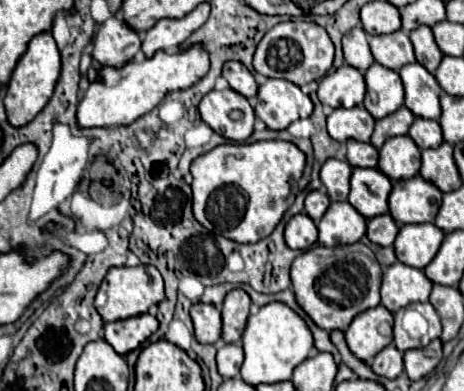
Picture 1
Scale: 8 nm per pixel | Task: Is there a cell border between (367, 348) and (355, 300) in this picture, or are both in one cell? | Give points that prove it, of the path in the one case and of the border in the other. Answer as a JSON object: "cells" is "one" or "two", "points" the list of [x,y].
{"cells":"two","points":[[344,332],[354,321],[354,318],[359,316],[359,313],[364,313],[367,309],[375,308],[380,304]]}

